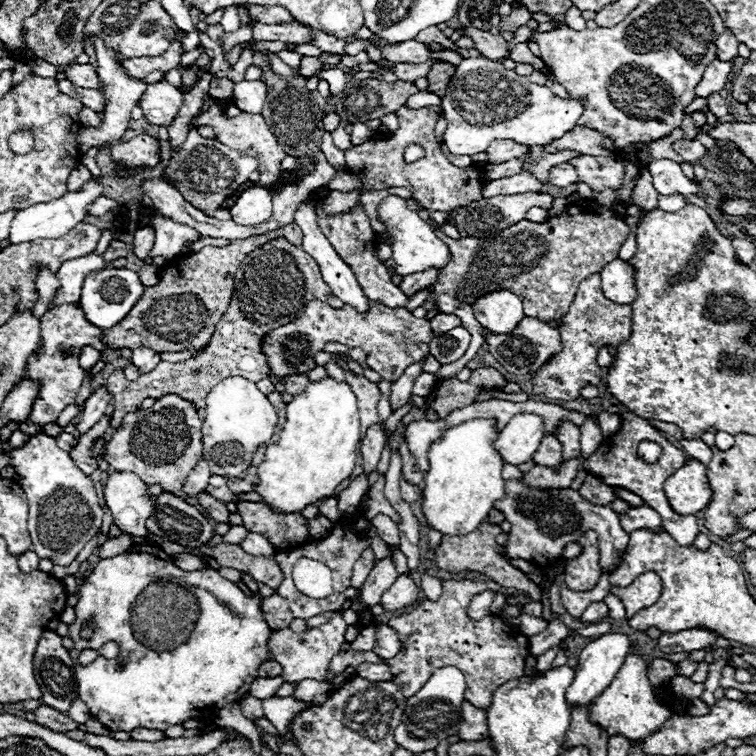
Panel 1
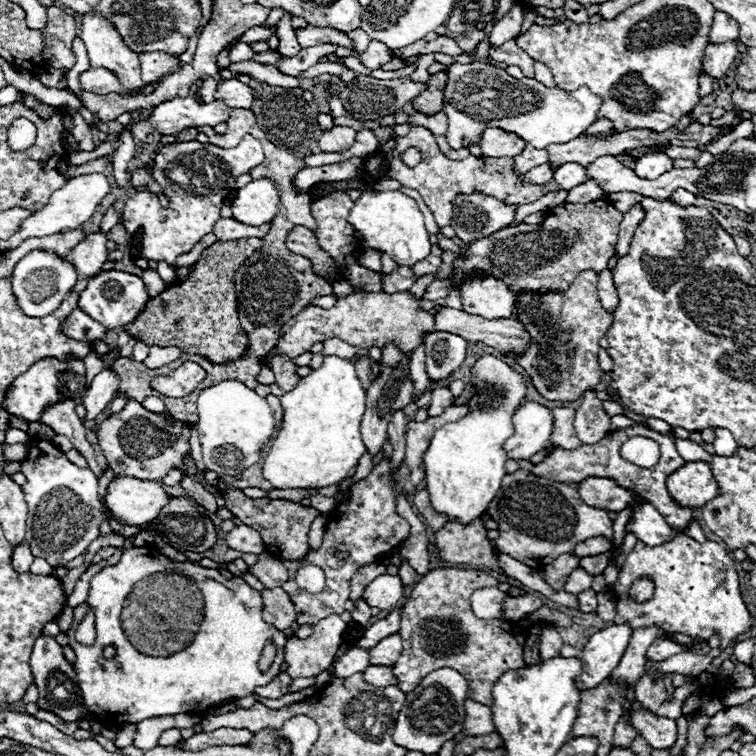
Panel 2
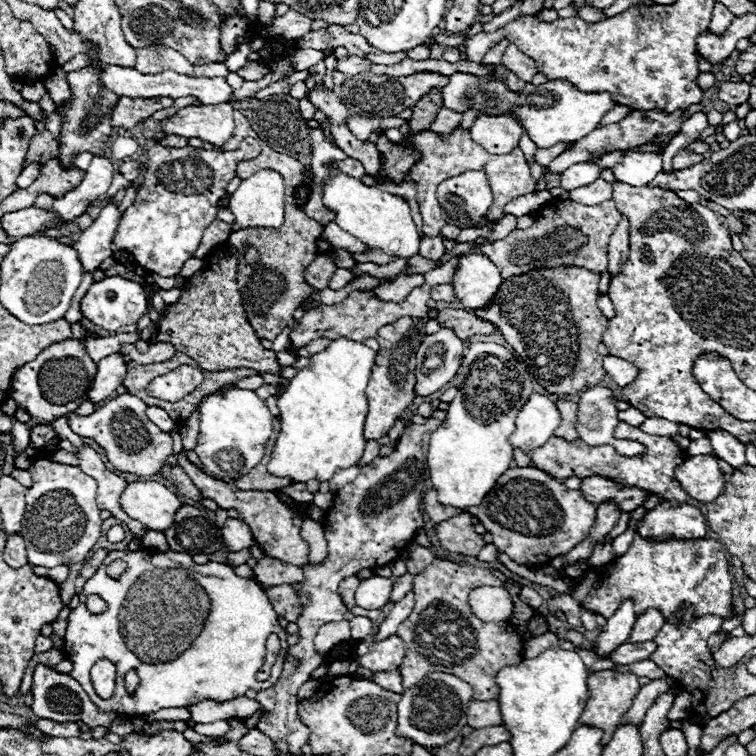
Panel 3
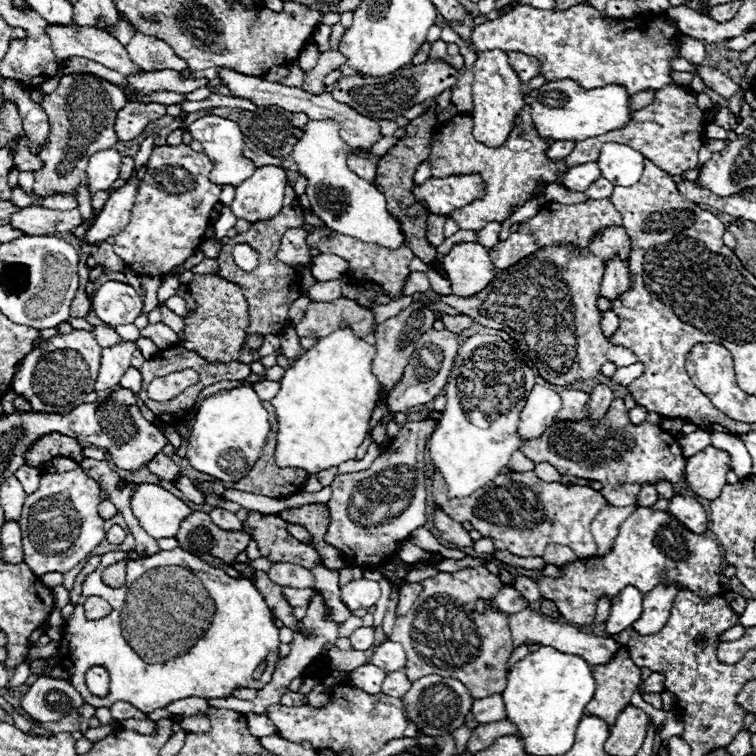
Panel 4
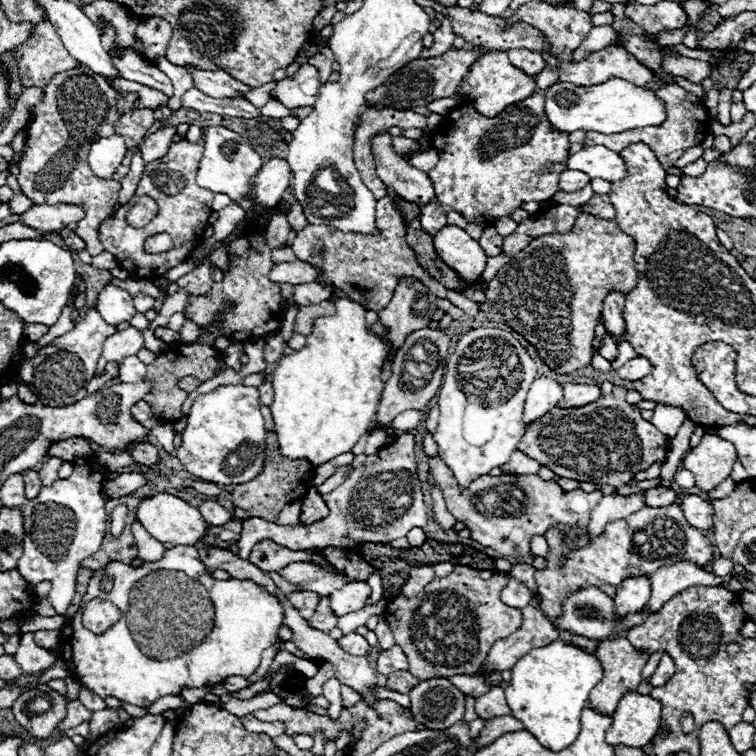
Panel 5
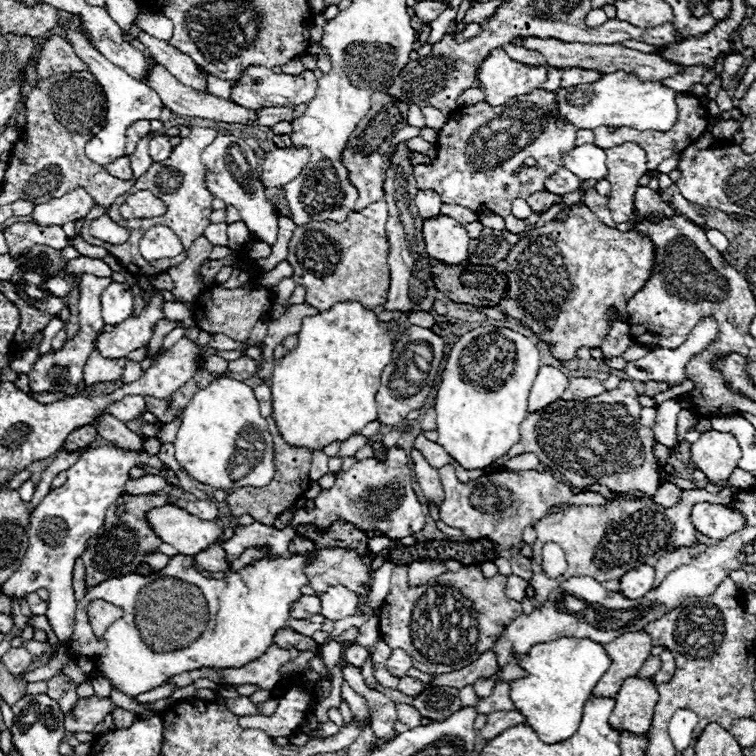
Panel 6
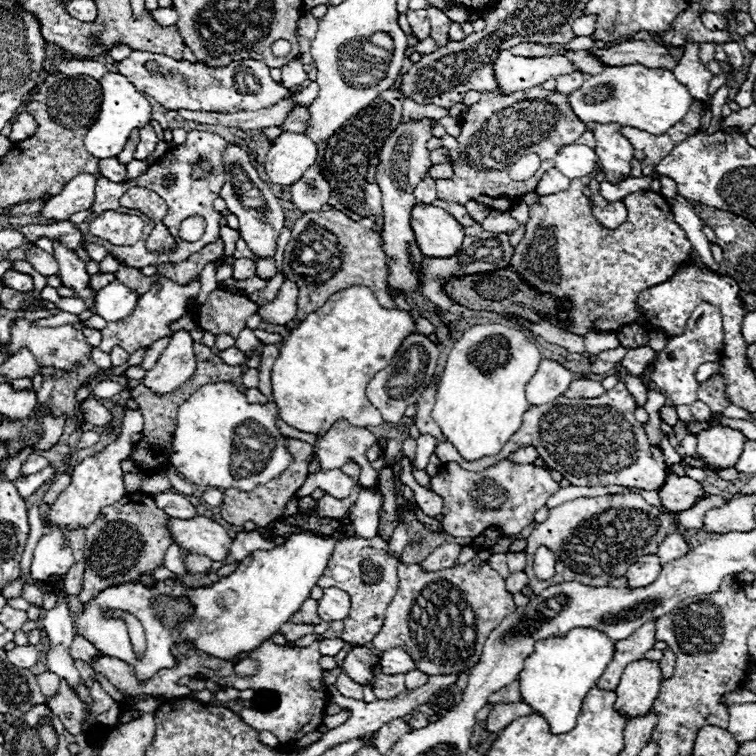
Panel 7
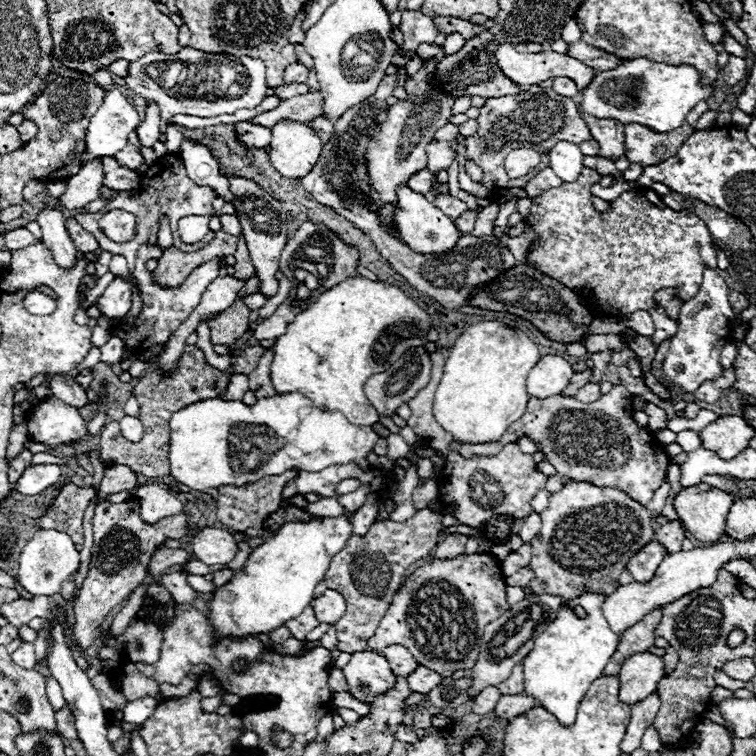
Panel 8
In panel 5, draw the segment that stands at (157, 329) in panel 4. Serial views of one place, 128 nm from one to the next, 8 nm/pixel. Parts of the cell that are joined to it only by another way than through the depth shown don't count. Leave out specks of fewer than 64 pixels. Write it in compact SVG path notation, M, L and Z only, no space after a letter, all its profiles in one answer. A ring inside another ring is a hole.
M182 288L178 292L174 292L174 294L168 294L166 300L164 300L164 304L162 304L162 308L160 308L160 312L158 312L158 316L156 316L156 320L148 328L154 330L156 326L166 326L168 318L174 312L184 312L186 306L188 306L188 302L190 302L190 294L186 290L182 290Z

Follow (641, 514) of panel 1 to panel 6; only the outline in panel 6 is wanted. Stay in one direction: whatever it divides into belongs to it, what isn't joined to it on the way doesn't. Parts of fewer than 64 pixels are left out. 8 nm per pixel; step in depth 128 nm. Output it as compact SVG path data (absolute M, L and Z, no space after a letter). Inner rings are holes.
M700 502L692 508L690 516L696 530L714 540L722 540L730 532L738 532L746 526L746 518L738 510L720 504Z

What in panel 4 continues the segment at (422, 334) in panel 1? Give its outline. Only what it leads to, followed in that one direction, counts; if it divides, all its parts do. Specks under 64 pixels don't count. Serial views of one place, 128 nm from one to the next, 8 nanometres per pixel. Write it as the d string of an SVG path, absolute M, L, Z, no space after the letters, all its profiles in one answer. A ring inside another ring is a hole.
M412 272L410 274L410 284L406 286L406 294L412 296L414 292L424 292L424 290L430 290L428 276L424 272ZM338 298L334 302L312 302L306 308L304 318L296 326L296 334L300 338L322 338L328 336L338 326L350 326L360 338L364 338L374 326L374 318L370 308L360 306L352 300Z

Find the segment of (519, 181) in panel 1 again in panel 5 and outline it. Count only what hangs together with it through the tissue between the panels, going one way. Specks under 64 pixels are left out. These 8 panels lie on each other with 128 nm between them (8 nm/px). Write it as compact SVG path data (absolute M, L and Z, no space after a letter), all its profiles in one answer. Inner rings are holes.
M672 84L672 86L664 86L660 90L656 90L658 96L662 96L662 100L666 102L666 122L660 124L660 126L654 126L654 128L636 128L620 132L620 134L614 134L614 136L602 136L600 132L588 132L586 134L586 140L584 140L584 146L596 146L596 144L602 144L614 152L620 152L622 148L626 148L628 144L634 144L634 142L644 142L646 146L650 146L650 150L656 154L658 162L664 166L664 168L672 168L672 164L692 146L698 146L704 142L704 138L708 136L708 110L706 106L690 92L686 92L684 88L680 88L678 84Z

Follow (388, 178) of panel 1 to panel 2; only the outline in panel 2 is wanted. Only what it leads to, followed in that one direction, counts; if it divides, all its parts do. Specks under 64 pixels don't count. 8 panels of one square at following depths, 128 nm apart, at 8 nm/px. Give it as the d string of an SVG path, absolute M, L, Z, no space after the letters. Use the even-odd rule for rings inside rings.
M412 126L406 136L398 136L396 146L398 146L400 154L408 148L416 148L422 154L420 162L414 168L408 168L400 158L394 158L390 162L386 162L380 152L374 152L374 154L362 158L366 178L380 180L384 176L390 176L390 178L396 178L402 186L418 190L424 204L432 210L432 214L436 218L436 224L440 228L450 226L450 200L456 194L470 194L470 192L478 190L478 192L484 192L488 196L494 196L494 198L502 200L504 204L528 204L528 202L536 202L538 198L544 196L540 184L522 184L524 174L514 172L512 158L490 160L488 156L470 154L464 160L450 160L438 150L438 144L436 144L434 136L430 134L430 130L426 130L422 126Z

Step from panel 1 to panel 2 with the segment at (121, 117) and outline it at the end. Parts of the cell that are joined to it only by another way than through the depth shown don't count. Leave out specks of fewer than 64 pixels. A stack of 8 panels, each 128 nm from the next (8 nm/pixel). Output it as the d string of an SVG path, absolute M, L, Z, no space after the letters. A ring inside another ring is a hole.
M86 12L86 14L82 14L80 30L82 30L82 32L80 32L80 38L84 40L90 66L104 66L104 68L112 70L114 74L118 74L120 82L122 82L126 88L130 88L130 90L142 86L138 54L132 52L132 50L122 42L122 36L116 32L114 24L104 18L104 14L98 14L98 12Z

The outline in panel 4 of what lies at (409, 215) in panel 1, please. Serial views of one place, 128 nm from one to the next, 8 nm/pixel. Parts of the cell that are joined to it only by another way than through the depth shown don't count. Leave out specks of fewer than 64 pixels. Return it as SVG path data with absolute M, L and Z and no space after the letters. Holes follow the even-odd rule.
M310 120L292 148L292 160L298 166L298 174L306 176L306 196L310 210L332 230L354 236L362 242L376 242L386 248L398 248L404 244L400 224L388 214L386 198L372 184L354 174L346 160L350 146L340 138L340 122L336 120Z

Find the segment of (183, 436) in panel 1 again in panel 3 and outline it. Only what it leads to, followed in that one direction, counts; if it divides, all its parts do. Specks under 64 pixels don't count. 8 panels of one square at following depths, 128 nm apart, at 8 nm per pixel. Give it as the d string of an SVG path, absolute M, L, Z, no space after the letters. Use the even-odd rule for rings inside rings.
M128 392L102 404L88 416L72 414L68 424L78 436L98 442L106 450L108 462L120 472L152 476L166 464L166 458L172 454L172 436L152 424L146 416L146 404Z

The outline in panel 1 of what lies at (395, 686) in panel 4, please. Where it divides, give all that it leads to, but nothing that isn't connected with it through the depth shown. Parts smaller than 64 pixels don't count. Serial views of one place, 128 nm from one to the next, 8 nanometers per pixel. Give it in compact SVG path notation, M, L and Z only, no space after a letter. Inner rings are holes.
M360 664L360 666L356 666L356 674L362 676L364 680L370 680L370 682L392 680L388 664Z

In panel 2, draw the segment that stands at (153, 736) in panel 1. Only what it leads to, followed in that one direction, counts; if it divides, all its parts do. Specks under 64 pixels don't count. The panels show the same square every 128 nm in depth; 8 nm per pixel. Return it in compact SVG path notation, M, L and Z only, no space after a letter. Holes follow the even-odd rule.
M124 724L124 726L120 726L120 728L116 728L116 740L114 740L114 744L118 746L118 748L124 748L124 746L130 746L132 742L134 742L134 736L136 736L136 726L134 724Z

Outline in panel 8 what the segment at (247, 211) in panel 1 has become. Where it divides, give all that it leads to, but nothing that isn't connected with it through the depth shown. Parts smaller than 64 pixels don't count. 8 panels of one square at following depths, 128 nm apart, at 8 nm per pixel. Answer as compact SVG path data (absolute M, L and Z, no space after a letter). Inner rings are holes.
M280 120L272 128L270 162L286 178L306 176L316 164L322 150L322 140L304 122Z

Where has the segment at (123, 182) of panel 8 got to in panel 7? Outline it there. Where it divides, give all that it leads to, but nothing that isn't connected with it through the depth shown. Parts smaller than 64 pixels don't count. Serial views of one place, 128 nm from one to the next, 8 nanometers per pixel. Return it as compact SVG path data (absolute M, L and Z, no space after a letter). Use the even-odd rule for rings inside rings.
M110 158L110 160L100 160L100 166L98 166L100 174L112 182L126 182L128 180L128 172L126 172L126 166L120 164L116 158Z

